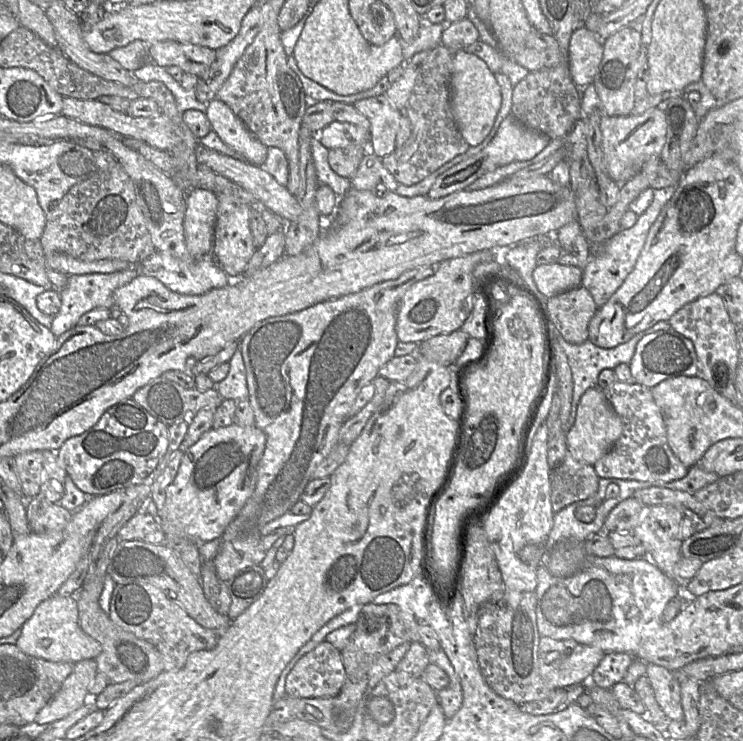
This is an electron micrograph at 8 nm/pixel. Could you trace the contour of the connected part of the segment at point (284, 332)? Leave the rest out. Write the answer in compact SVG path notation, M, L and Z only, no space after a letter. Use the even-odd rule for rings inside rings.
M416 267L395 280L378 283L357 293L317 303L299 312L270 317L257 323L239 341L246 369L248 400L254 410L255 426L266 435L266 446L257 466L253 494L220 537L220 548L213 558L216 574L224 582L240 570L259 565L266 552L261 548L261 529L290 511L312 480L319 464L339 443L339 433L356 397L379 370L395 357L399 342L396 333L398 304L416 282L432 276L435 267Z

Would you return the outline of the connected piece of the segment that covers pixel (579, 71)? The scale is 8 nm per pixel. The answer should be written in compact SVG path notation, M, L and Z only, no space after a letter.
M586 27L576 29L570 38L568 68L578 88L593 83L603 57L603 40Z

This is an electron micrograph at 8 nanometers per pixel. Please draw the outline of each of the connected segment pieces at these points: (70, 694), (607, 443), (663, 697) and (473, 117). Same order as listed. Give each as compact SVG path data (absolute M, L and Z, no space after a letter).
M94 659L80 660L53 698L37 713L34 722L50 724L62 719L90 700L89 686L98 673Z
M587 389L580 398L573 426L566 434L567 449L578 461L594 465L615 444L622 433L622 422L608 402L603 389Z
M647 663L645 675L652 686L657 703L668 719L683 719L680 683L675 672Z
M460 49L452 64L450 108L456 125L469 146L479 145L490 133L502 104L502 94L495 74L478 56Z

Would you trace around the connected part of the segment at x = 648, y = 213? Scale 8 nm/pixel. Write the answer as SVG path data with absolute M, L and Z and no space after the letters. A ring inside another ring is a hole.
M676 186L654 189L652 203L647 210L639 216L637 222L628 229L620 230L616 235L601 244L599 251L593 253L588 260L583 270L581 284L591 293L598 308L609 300L634 269L636 261L645 244L650 227L656 221L662 208L674 195L675 191Z

